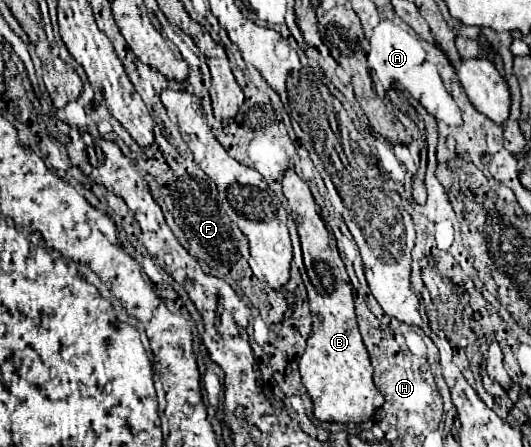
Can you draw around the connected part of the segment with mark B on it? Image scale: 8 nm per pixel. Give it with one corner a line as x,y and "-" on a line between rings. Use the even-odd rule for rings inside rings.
286,170
282,188
300,234
304,266
316,290
314,294
308,296
314,328
312,336
308,338
308,346
300,358
302,384
312,396
314,416
322,422
342,422
342,424
346,422
358,424
370,420
372,414
384,404
384,396
372,382
372,364
356,324
352,284
346,274
344,262
340,260
336,238
332,232
328,232
320,216
320,206
314,202
308,184
294,170

